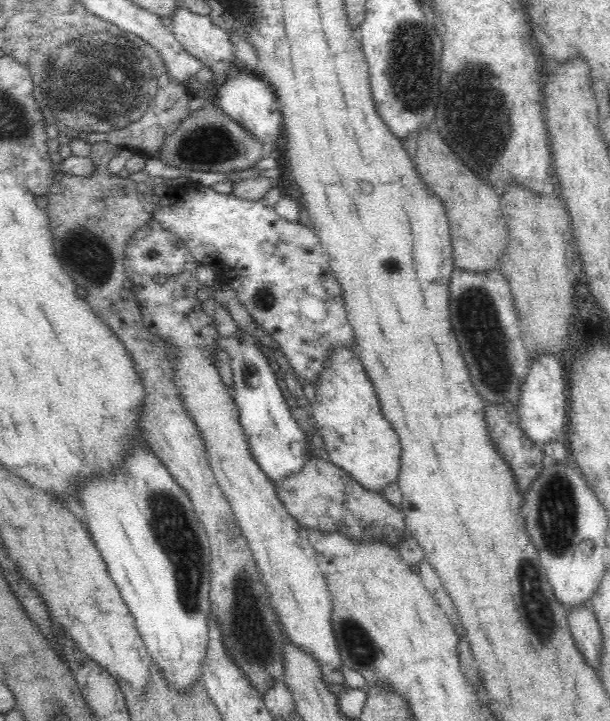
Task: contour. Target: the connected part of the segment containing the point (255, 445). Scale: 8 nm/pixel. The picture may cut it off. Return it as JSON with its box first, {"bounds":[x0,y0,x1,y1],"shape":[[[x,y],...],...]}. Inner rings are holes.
{"bounds":[216,328,309,483],"shape":[[[238,328],[232,336],[224,338],[218,335],[216,344],[230,356],[238,421],[246,432],[254,460],[272,483],[297,473],[309,456],[305,449],[307,436],[290,413],[290,407],[282,395],[278,378],[272,368],[275,363],[268,351],[258,342],[256,336]]]}

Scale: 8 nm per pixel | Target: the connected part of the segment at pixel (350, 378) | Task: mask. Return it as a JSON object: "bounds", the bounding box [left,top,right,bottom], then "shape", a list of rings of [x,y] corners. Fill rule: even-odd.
{"bounds":[312,345,401,492],"shape":[[[347,345],[334,347],[330,352],[327,353],[327,359],[325,360],[323,368],[324,370],[322,370],[320,376],[318,376],[316,384],[313,384],[314,388],[316,389],[316,398],[314,398],[314,404],[312,406],[312,415],[315,422],[314,430],[319,433],[319,436],[323,442],[323,446],[327,451],[327,460],[332,461],[332,463],[340,467],[340,469],[346,471],[352,478],[354,478],[356,482],[360,483],[360,485],[370,491],[379,492],[383,486],[396,483],[401,461],[401,442],[397,436],[397,433],[394,431],[393,426],[384,418],[384,415],[382,414],[380,401],[378,401],[378,397],[376,397],[376,391],[374,391],[374,385],[370,383],[370,379],[368,379],[366,371],[364,371],[364,366],[362,365],[359,357],[356,355],[356,351]]]}

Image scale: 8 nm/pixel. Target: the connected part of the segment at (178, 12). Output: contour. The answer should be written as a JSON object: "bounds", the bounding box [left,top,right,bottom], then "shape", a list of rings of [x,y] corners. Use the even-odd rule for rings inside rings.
{"bounds":[171,5,236,85],"shape":[[[178,5],[171,18],[176,40],[187,53],[198,59],[202,66],[208,66],[212,70],[214,85],[218,85],[234,75],[231,72],[236,56],[232,44],[228,40],[229,36],[222,28],[212,23],[209,15],[192,13],[192,11]]]}

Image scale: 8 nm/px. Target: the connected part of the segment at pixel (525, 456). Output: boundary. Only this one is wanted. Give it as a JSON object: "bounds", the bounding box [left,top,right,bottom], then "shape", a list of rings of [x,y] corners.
{"bounds":[485,402,543,496],"shape":[[[504,402],[502,406],[485,404],[485,419],[490,439],[498,453],[502,455],[502,459],[512,468],[511,472],[514,473],[518,489],[523,496],[543,467],[543,449],[524,435],[520,429],[517,407],[511,406],[510,402]]]}

